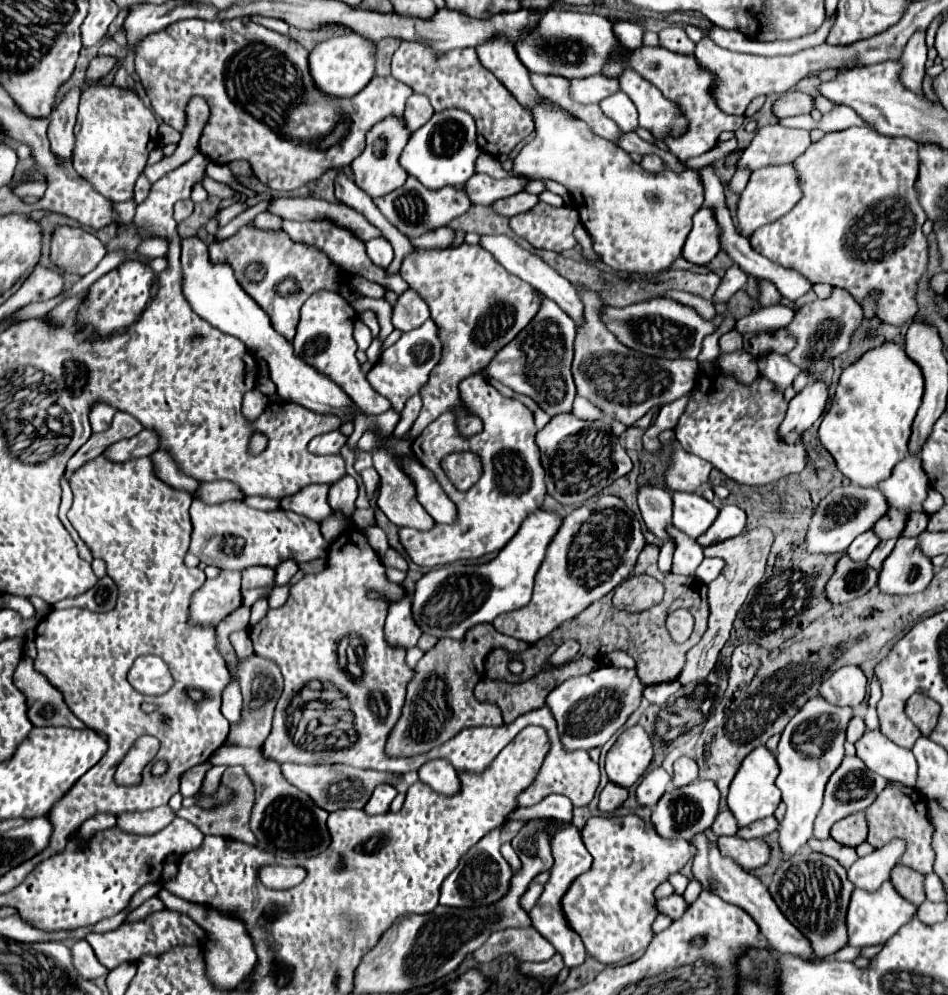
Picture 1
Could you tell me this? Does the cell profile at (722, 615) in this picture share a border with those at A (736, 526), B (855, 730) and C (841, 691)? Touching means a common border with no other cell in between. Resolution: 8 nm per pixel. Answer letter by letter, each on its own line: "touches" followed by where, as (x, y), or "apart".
A: touches (724, 540)
B: apart
C: apart

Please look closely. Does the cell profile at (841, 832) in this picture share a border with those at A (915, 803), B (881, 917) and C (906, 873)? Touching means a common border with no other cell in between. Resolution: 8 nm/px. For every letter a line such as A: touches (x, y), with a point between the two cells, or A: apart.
A: touches (866, 825)
B: apart
C: apart

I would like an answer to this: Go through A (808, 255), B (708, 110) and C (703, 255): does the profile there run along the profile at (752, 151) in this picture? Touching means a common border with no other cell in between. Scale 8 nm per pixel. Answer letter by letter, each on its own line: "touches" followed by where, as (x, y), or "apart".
A: touches (802, 152)
B: apart
C: apart

